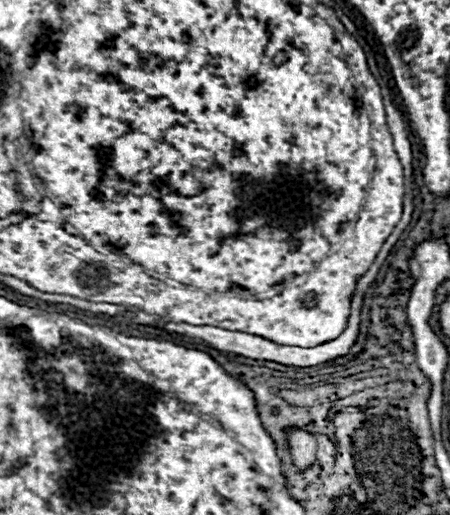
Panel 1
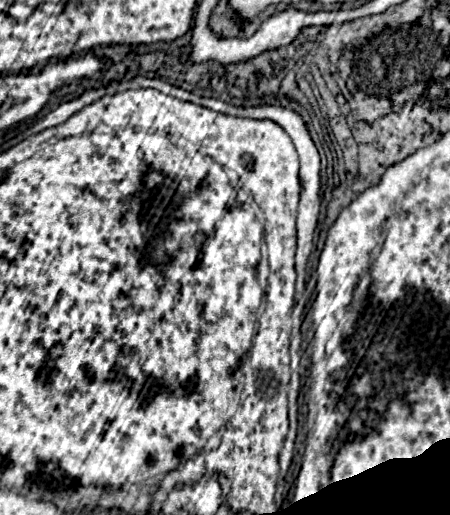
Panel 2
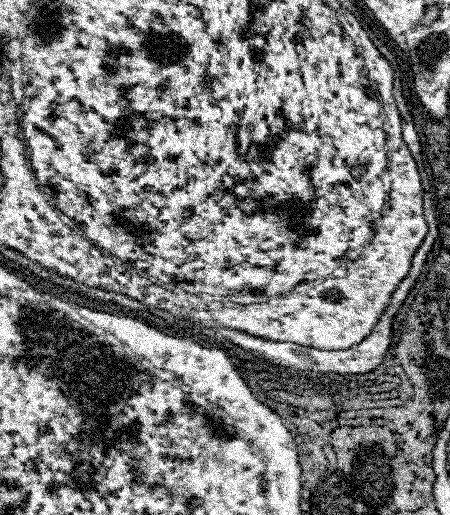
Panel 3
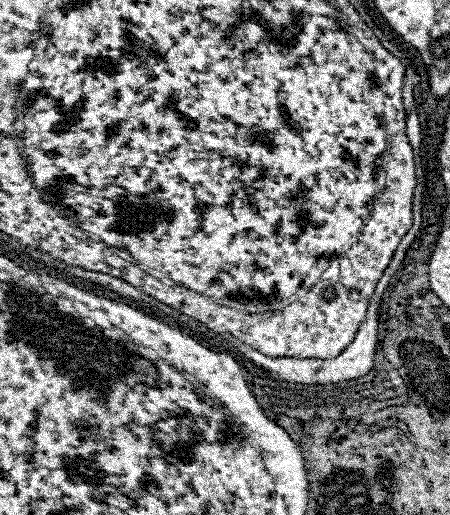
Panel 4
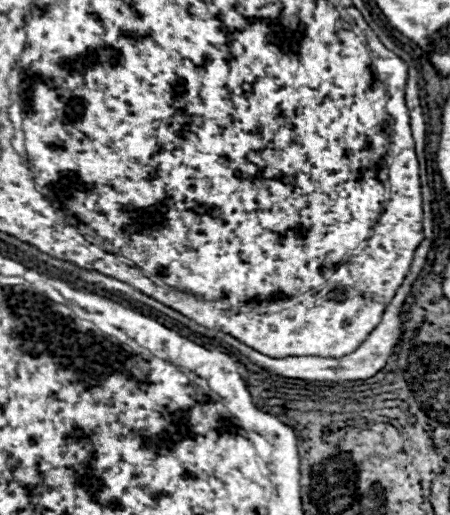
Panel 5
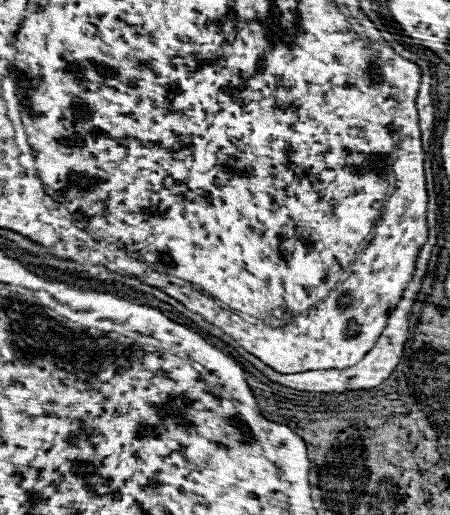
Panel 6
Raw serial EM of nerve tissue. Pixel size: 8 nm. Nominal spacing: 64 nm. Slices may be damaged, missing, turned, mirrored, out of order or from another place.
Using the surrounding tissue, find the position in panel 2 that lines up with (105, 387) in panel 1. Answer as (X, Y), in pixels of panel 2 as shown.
(375, 351)

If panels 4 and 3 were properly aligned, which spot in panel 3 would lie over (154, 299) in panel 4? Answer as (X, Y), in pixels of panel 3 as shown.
(152, 306)

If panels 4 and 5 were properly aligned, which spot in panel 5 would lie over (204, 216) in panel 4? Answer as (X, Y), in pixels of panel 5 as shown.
(198, 218)

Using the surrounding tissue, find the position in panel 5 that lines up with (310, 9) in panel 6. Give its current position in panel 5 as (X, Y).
(312, 10)

